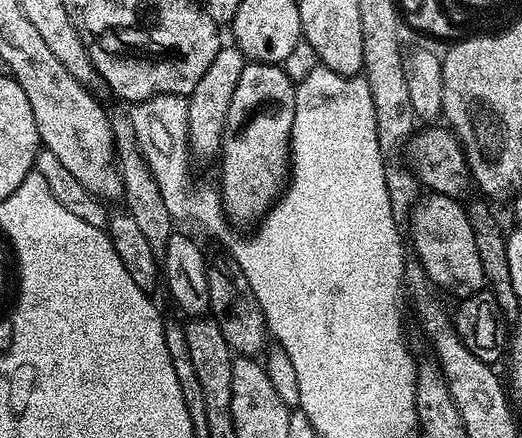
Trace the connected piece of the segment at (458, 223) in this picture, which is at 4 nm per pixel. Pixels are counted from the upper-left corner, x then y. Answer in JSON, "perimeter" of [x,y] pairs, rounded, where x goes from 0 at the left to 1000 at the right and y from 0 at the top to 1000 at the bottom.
{"perimeter":[[[833,441],[810,450],[805,463],[801,463],[797,473],[791,475],[782,521],[784,525],[789,525],[789,548],[785,539],[785,557],[787,564],[789,557],[793,562],[795,575],[791,578],[795,580],[795,587],[805,596],[805,603],[810,607],[810,614],[816,616],[816,626],[824,635],[828,648],[831,648],[841,664],[847,664],[852,674],[858,674],[860,678],[864,678],[862,674],[866,674],[874,676],[874,683],[877,685],[887,685],[891,680],[897,680],[898,676],[908,674],[929,655],[929,619],[923,616],[923,594],[916,582],[916,566],[910,559],[906,518],[900,516],[900,502],[897,498],[895,477],[887,470],[887,463],[879,454],[870,454],[849,443]]]}

